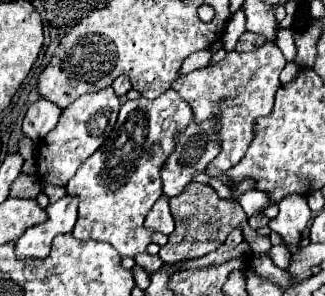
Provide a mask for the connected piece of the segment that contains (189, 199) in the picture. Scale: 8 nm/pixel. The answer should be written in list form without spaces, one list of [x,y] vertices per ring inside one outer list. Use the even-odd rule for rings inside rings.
[[[191,182],[183,194],[169,200],[169,206],[171,206],[171,214],[175,218],[175,230],[169,234],[169,242],[159,250],[159,258],[163,258],[165,264],[201,258],[201,256],[213,252],[215,248],[219,248],[219,244],[225,242],[231,228],[239,228],[243,232],[243,240],[249,242],[249,246],[255,254],[265,254],[273,246],[267,236],[261,236],[253,228],[249,228],[249,224],[245,222],[245,212],[241,210],[241,204],[221,200],[215,194],[215,190],[207,184]]]

